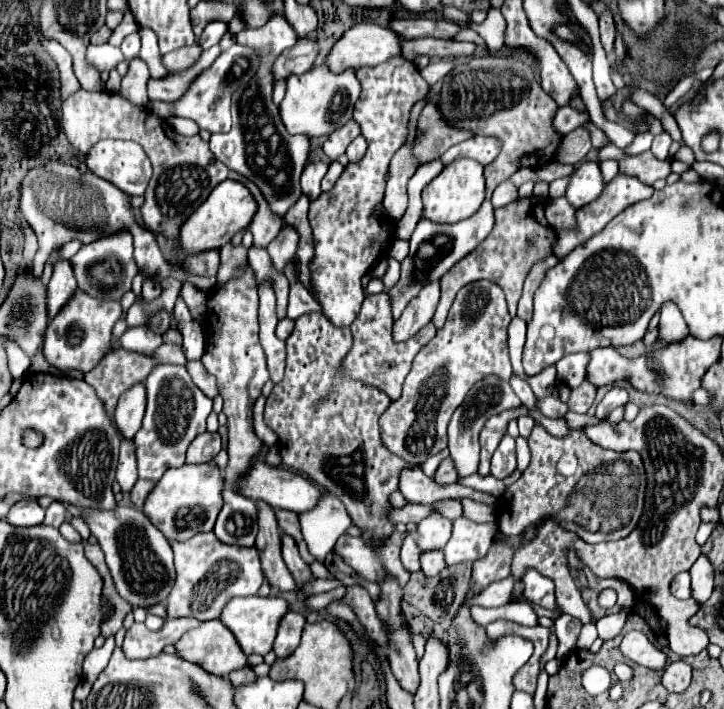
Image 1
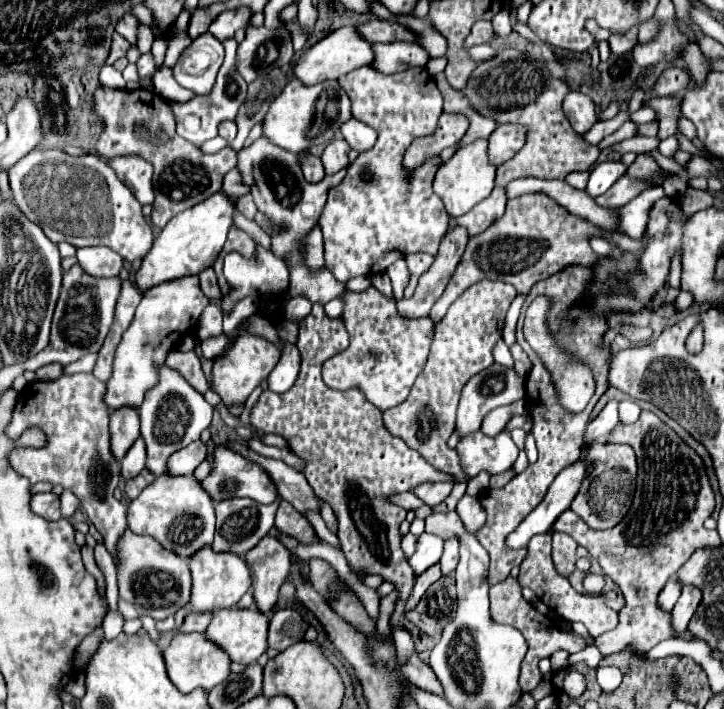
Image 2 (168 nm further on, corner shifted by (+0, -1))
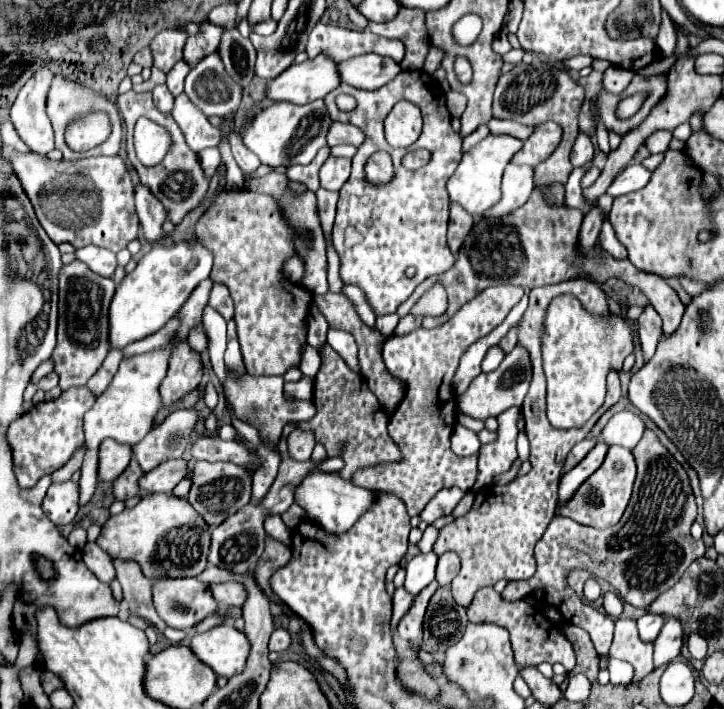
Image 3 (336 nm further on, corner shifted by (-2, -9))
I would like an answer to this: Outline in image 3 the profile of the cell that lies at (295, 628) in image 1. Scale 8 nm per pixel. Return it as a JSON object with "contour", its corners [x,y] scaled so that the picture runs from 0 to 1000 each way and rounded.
{"contour":[[[380,886],[372,903],[372,917],[374,920],[391,920],[402,911],[402,894],[394,886]]]}

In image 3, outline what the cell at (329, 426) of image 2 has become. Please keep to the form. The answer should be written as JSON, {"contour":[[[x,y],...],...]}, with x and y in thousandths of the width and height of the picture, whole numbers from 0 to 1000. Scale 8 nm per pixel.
{"contour":[[[454,485],[443,488],[441,502],[443,519],[435,530],[432,547],[432,570],[438,575],[438,584],[424,595],[410,595],[410,606],[432,609],[435,623],[449,629],[454,646],[471,646],[477,652],[474,663],[465,666],[477,680],[488,680],[488,669],[493,663],[515,660],[529,652],[557,649],[551,629],[535,609],[537,584],[526,575],[523,564],[510,550],[501,530],[485,522]]]}

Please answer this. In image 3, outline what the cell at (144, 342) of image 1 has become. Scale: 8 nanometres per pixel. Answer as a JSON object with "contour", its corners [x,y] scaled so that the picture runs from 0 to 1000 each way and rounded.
{"contour":[[[244,578],[228,595],[206,609],[198,623],[184,629],[184,640],[200,666],[211,663],[228,649],[250,646],[267,623],[267,609],[275,595],[272,578]]]}

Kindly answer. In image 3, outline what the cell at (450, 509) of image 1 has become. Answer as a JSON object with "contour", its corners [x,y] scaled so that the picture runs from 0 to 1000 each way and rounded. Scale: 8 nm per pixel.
{"contour":[[[432,666],[407,691],[407,708],[424,722],[424,731],[460,756],[479,750],[518,711],[518,705],[521,705],[521,694],[496,688],[477,677],[468,677],[468,671],[463,666],[460,669]]]}

